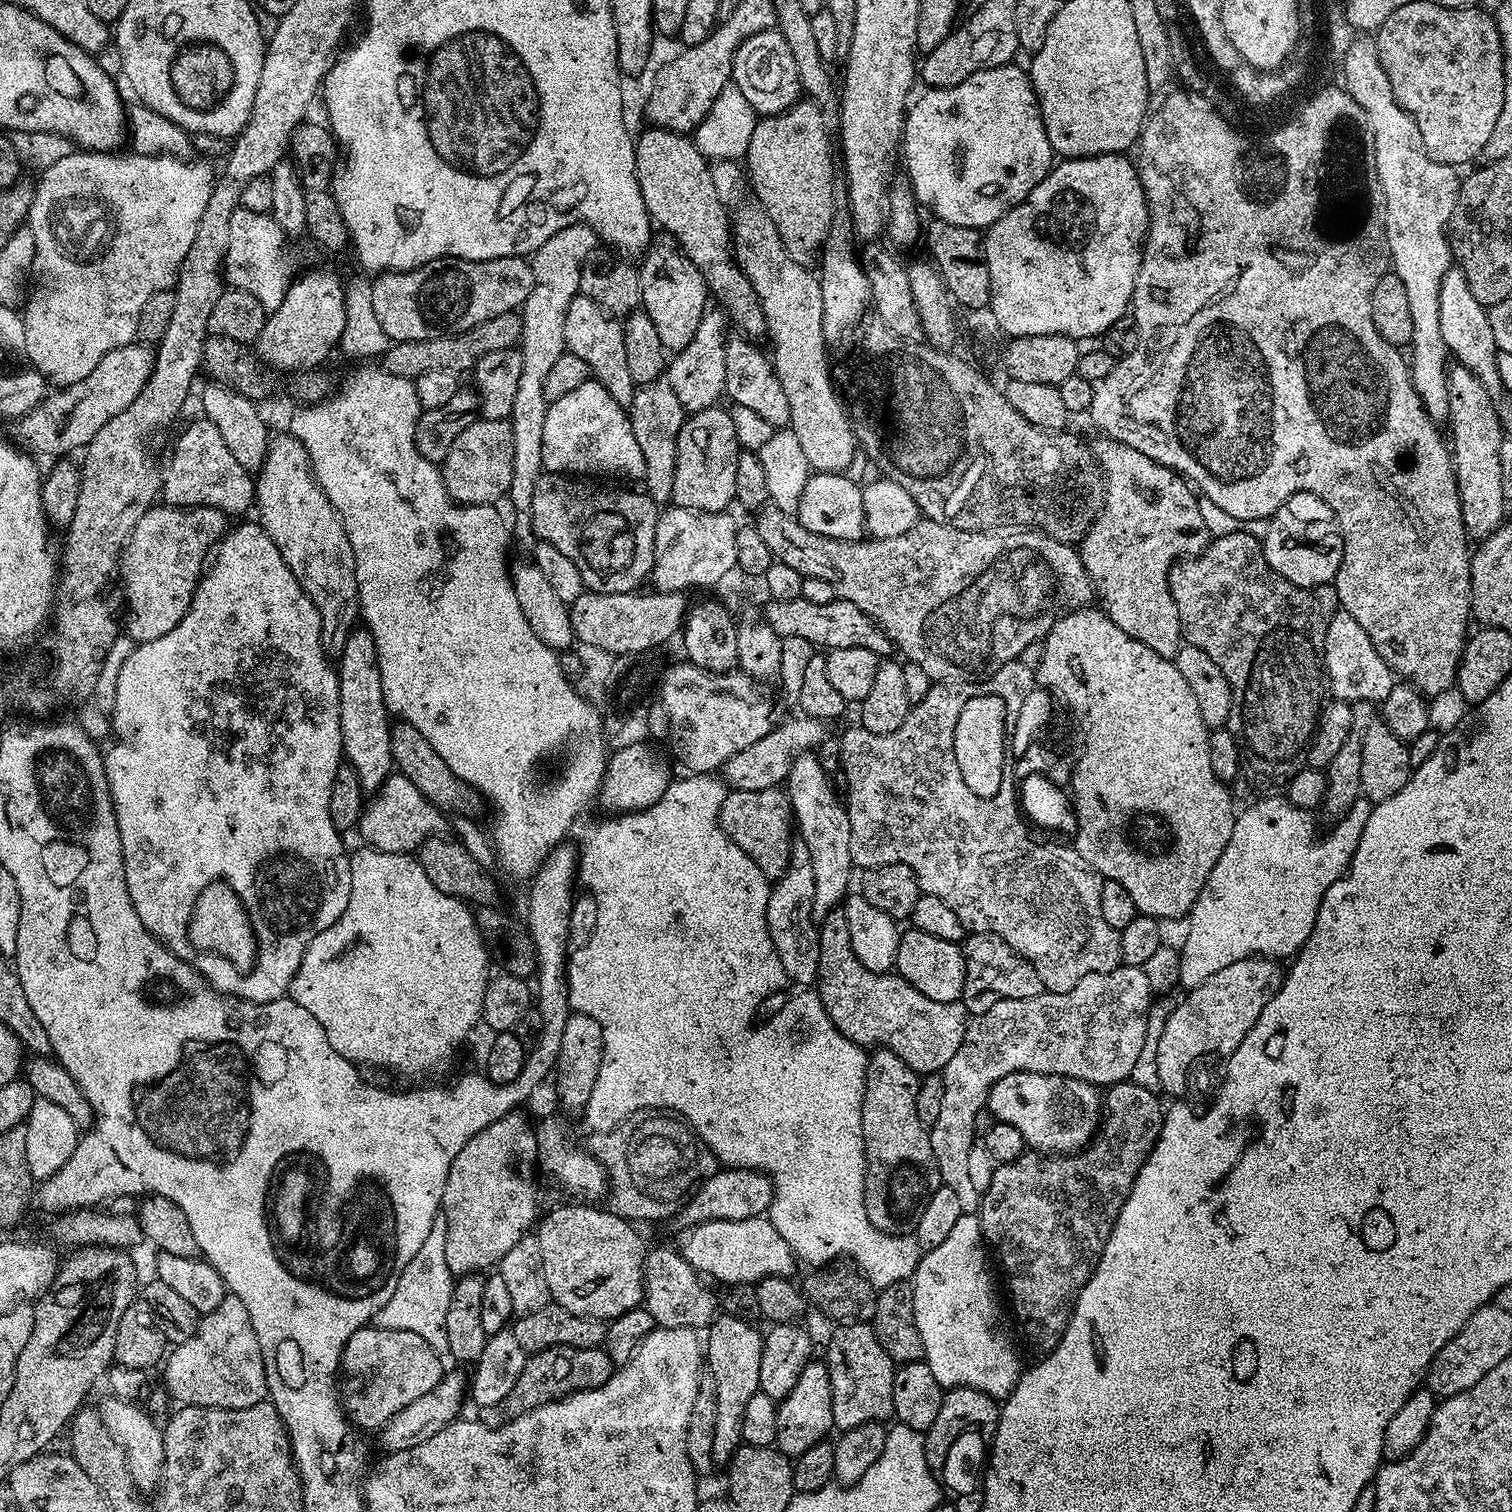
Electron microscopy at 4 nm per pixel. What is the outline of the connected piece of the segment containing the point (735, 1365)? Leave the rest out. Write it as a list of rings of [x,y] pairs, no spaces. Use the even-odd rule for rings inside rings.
[[[720,1314],[717,1315],[716,1319],[708,1325],[706,1329],[706,1335],[708,1335],[708,1340],[706,1336],[706,1372],[707,1375],[714,1378],[716,1385],[714,1386],[714,1394],[718,1398],[718,1415],[716,1420],[716,1425],[714,1426],[714,1450],[712,1451],[712,1463],[716,1466],[727,1465],[728,1461],[732,1459],[732,1456],[736,1451],[739,1450],[742,1443],[742,1418],[746,1411],[746,1406],[750,1403],[750,1398],[754,1398],[754,1394],[760,1391],[760,1379],[758,1374],[762,1370],[762,1350],[764,1349],[764,1338],[761,1329],[756,1329],[757,1325],[751,1320],[743,1320],[737,1316],[731,1314]]]

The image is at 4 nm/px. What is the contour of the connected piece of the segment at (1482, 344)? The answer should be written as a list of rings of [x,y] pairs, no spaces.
[[[1449,267],[1448,272],[1440,279],[1438,290],[1438,326],[1442,326],[1442,342],[1446,342],[1449,353],[1464,367],[1470,370],[1486,386],[1493,398],[1505,395],[1502,378],[1498,374],[1496,357],[1498,349],[1494,342],[1494,329],[1490,327],[1488,308],[1474,298],[1470,282],[1466,282],[1464,273],[1459,267]]]

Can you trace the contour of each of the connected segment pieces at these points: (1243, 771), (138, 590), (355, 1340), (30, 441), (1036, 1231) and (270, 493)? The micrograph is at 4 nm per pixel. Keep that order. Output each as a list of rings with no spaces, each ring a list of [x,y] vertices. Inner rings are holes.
[[[1228,532],[1211,541],[1208,547],[1199,556],[1181,559],[1172,565],[1168,572],[1168,585],[1170,594],[1178,606],[1180,615],[1180,630],[1183,639],[1187,643],[1198,646],[1222,670],[1226,682],[1232,691],[1232,705],[1228,715],[1226,731],[1232,735],[1234,742],[1238,742],[1240,751],[1239,775],[1253,788],[1256,794],[1276,794],[1287,789],[1290,778],[1298,774],[1298,770],[1305,767],[1306,749],[1312,742],[1312,733],[1316,731],[1316,722],[1320,715],[1322,699],[1320,700],[1320,687],[1323,689],[1326,684],[1326,673],[1324,670],[1324,643],[1326,642],[1326,630],[1330,626],[1330,618],[1338,610],[1336,589],[1332,584],[1324,584],[1321,588],[1303,588],[1286,582],[1277,572],[1268,567],[1264,557],[1264,546],[1259,535],[1251,536],[1248,532]]]
[[[154,506],[146,510],[118,561],[118,576],[124,579],[124,600],[128,603],[128,617],[123,617],[122,628],[132,642],[154,642],[182,622],[210,553],[230,527],[228,520],[216,508]]]
[[[359,1328],[346,1342],[344,1357],[340,1360],[342,1403],[349,1421],[360,1430],[383,1428],[396,1414],[406,1410],[406,1406],[418,1402],[418,1398],[430,1394],[430,1390],[438,1386],[446,1371],[440,1360],[441,1353],[418,1338],[418,1334],[410,1334],[410,1330]]]
[[[133,342],[112,350],[106,354],[106,358],[102,358],[102,362],[98,362],[98,366],[94,366],[94,370],[90,370],[90,374],[86,374],[86,378],[63,385],[55,391],[58,393],[46,396],[37,408],[19,417],[13,423],[16,425],[10,433],[11,439],[23,451],[37,457],[64,458],[79,453],[88,447],[94,434],[98,434],[98,430],[102,430],[110,418],[118,418],[118,414],[122,414],[122,410],[126,410],[126,406],[138,398],[142,386],[146,386],[154,370],[155,361],[155,351],[147,344]]]
[[[1131,1078],[1122,1080],[1118,1084],[1113,1084],[1103,1093],[1102,1123],[1098,1129],[1099,1135],[1093,1139],[1087,1148],[1075,1154],[1045,1154],[1035,1150],[1026,1150],[1016,1160],[1011,1160],[1005,1164],[997,1164],[994,1170],[994,1178],[990,1178],[990,1186],[980,1197],[980,1229],[984,1235],[987,1247],[1000,1259],[1000,1264],[1004,1267],[1004,1272],[1008,1275],[1008,1290],[1012,1294],[1012,1306],[1016,1314],[1016,1320],[1020,1323],[1020,1328],[1024,1331],[1024,1336],[1028,1339],[1028,1344],[1034,1351],[1040,1352],[1036,1354],[1047,1354],[1058,1346],[1058,1342],[1064,1336],[1066,1326],[1070,1322],[1072,1312],[1076,1308],[1076,1299],[1078,1294],[1086,1286],[1086,1282],[1092,1277],[1092,1273],[1096,1271],[1098,1262],[1104,1253],[1106,1242],[1110,1238],[1110,1234],[1114,1230],[1114,1222],[1118,1218],[1118,1214],[1122,1210],[1122,1206],[1126,1202],[1126,1198],[1130,1194],[1130,1190],[1134,1186],[1134,1182],[1138,1178],[1138,1174],[1142,1170],[1142,1166],[1148,1161],[1148,1155],[1152,1152],[1152,1147],[1156,1145],[1156,1139],[1160,1137],[1160,1131],[1164,1125],[1165,1105],[1160,1105],[1161,1097],[1156,1092],[1146,1090],[1146,1086],[1138,1086]]]
[[[291,434],[273,435],[254,483],[254,508],[260,511],[258,523],[270,534],[270,542],[278,546],[282,562],[290,566],[290,574],[294,574],[310,602],[314,602],[320,615],[324,651],[329,657],[339,657],[349,634],[361,619],[354,550],[350,550],[350,538],[346,538],[338,510],[334,510],[330,498],[326,498],[326,490],[322,490],[312,474],[306,446]]]

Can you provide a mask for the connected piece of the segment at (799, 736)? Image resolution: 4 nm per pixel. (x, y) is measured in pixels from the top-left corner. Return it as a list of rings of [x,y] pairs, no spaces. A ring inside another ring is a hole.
[[[796,714],[793,720],[788,720],[785,724],[777,723],[772,731],[767,732],[758,742],[746,746],[746,750],[738,750],[734,758],[724,763],[722,779],[725,785],[738,792],[780,788],[787,781],[796,757],[811,753],[820,743],[825,743],[824,728],[825,721],[803,714]]]

